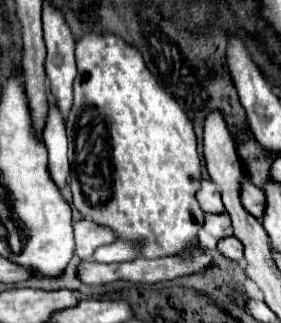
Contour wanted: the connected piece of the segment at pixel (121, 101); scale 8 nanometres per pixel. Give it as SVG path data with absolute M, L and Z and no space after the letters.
M85 33L79 41L77 41L77 49L75 49L75 57L77 57L77 77L73 83L73 107L69 111L69 119L67 119L67 137L69 137L69 163L71 163L71 177L69 177L69 185L73 191L73 205L75 209L85 217L85 219L93 219L99 225L111 227L119 239L145 239L143 241L143 257L167 257L173 253L181 253L185 247L191 245L191 241L197 237L197 231L203 225L203 209L197 205L197 191L199 191L199 177L201 177L201 159L197 153L197 141L195 141L195 131L193 125L187 117L187 113L177 105L175 97L169 97L169 93L165 93L165 89L161 89L161 83L157 79L153 79L153 73L149 73L141 53L127 43L125 39L121 39L115 33Z

